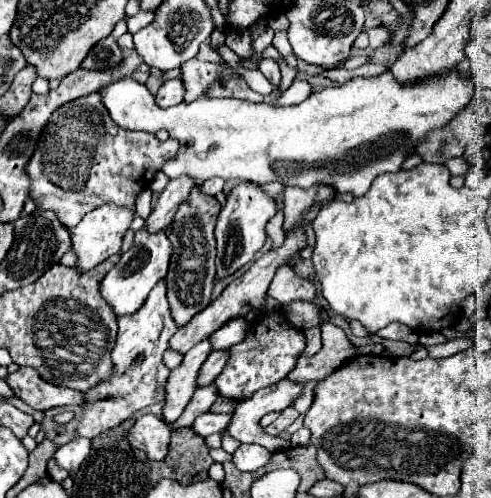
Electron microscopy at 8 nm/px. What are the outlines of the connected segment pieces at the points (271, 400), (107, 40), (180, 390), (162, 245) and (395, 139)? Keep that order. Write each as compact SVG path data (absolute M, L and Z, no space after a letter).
M289 378L279 380L275 386L267 386L267 388L263 388L263 390L257 390L249 400L243 400L243 402L237 404L237 408L235 408L233 416L231 416L231 422L229 422L227 430L225 430L225 434L231 434L233 438L237 438L237 440L241 440L241 442L245 440L245 442L261 444L261 446L265 446L269 452L279 452L279 450L283 450L283 448L289 448L289 446L291 446L289 440L283 440L281 436L269 436L269 434L265 434L265 430L259 426L259 418L265 416L265 414L269 414L269 412L275 412L275 410L285 410L285 408L291 406L301 394L303 394L303 384L301 384L301 382L293 382L293 380L289 380Z
M105 36L103 40L99 40L95 44L95 48L91 48L91 52L85 56L85 60L81 62L81 68L87 70L99 70L99 68L113 68L115 64L119 64L119 60L123 58L121 48L117 46L113 36Z
M203 340L183 356L183 362L177 368L171 370L167 386L165 386L167 398L165 398L165 406L163 406L163 414L161 414L161 420L165 424L171 424L175 418L179 418L183 408L191 400L193 392L197 390L195 376L201 368L203 360L209 356L209 352L211 352L211 344L209 344L209 340Z
M135 232L133 246L121 254L119 262L107 272L107 276L101 280L101 286L99 286L103 300L111 306L117 318L131 316L143 306L153 286L165 278L169 270L171 254L173 254L173 246L167 240L165 232L159 232L155 236L147 236L147 232Z
M459 70L455 72L447 72L447 76L435 76L435 80L423 80L421 84L397 84L395 78L391 76L391 72L385 72L381 76L375 76L375 78L353 78L341 86L335 86L335 88L325 88L325 90L319 90L319 92L313 92L305 102L297 104L297 106L287 106L287 108L277 108L273 104L253 104L253 102L243 102L243 100L235 100L235 98L199 98L199 100L193 100L193 102L181 102L181 104L175 104L171 108L159 108L151 96L151 92L135 82L133 78L121 78L117 82L111 82L107 86L103 86L99 90L101 94L101 100L109 112L109 116L123 128L127 130L142 130L155 134L159 130L167 130L169 136L173 140L179 142L179 150L177 154L165 162L165 166L161 168L161 172L169 178L169 180L175 180L179 176L189 176L193 178L197 184L213 178L213 176L221 176L225 180L249 180L249 182L259 182L259 184L267 184L271 180L277 180L281 184L295 184L299 188L309 188L311 184L331 184L335 190L339 192L351 192L353 196L363 196L363 192L367 192L367 188L371 186L371 182L383 174L383 172L397 172L405 160L405 154L411 154L415 150L415 146L421 142L421 138L431 130L431 128L439 128L443 124L447 124L461 108L465 108L473 96L473 82L471 80L465 80L459 76Z

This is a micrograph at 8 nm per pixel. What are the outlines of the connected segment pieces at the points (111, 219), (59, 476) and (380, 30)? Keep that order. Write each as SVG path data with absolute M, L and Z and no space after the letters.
M105 204L101 208L91 210L87 216L83 216L83 220L75 228L71 228L71 252L77 258L75 270L87 272L87 270L95 268L97 264L101 264L103 260L107 260L109 256L119 254L123 234L129 230L133 214L135 214L133 210L115 208L115 204Z
M51 458L51 460L47 462L47 474L49 474L53 480L57 480L57 482L61 482L63 478L67 478L67 476L69 476L69 472L67 472L67 470L63 470L63 468L59 468L59 466L57 466L55 458Z
M377 26L377 28L367 30L367 36L369 36L369 46L373 50L379 48L379 46L383 46L383 44L387 44L391 40L391 34L383 26Z

